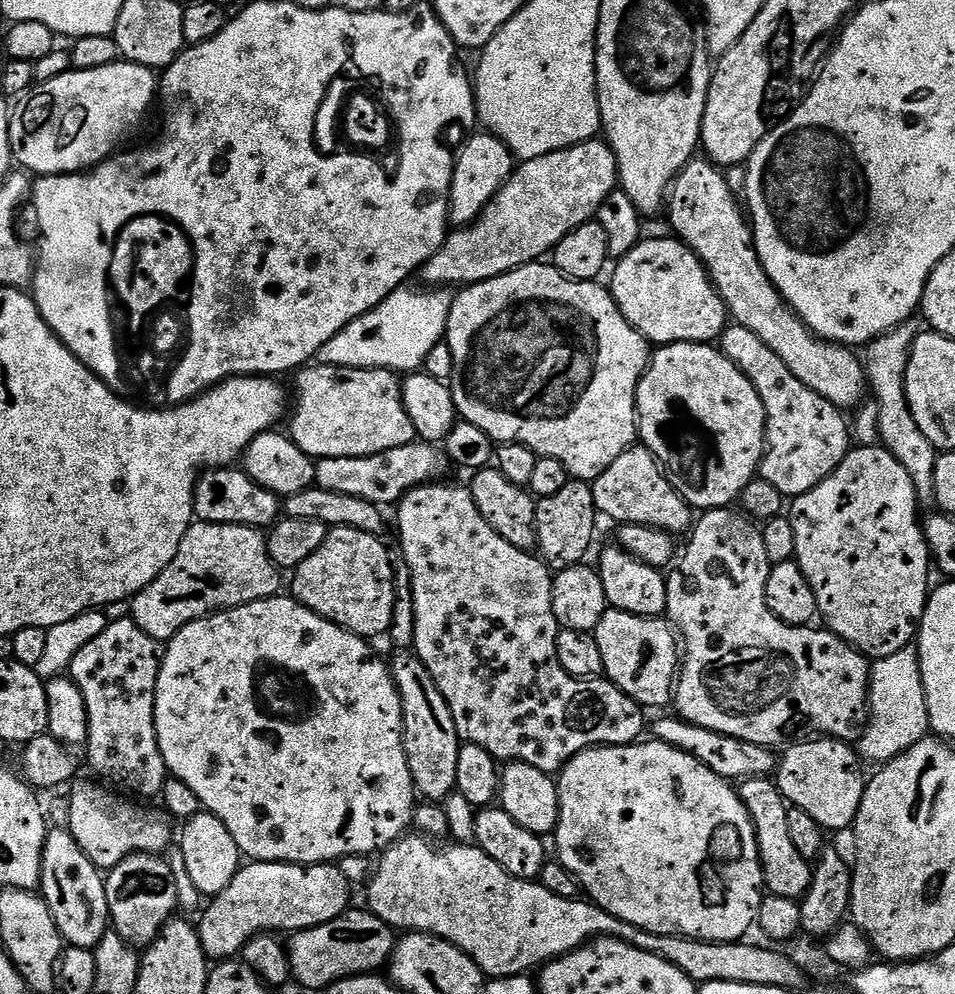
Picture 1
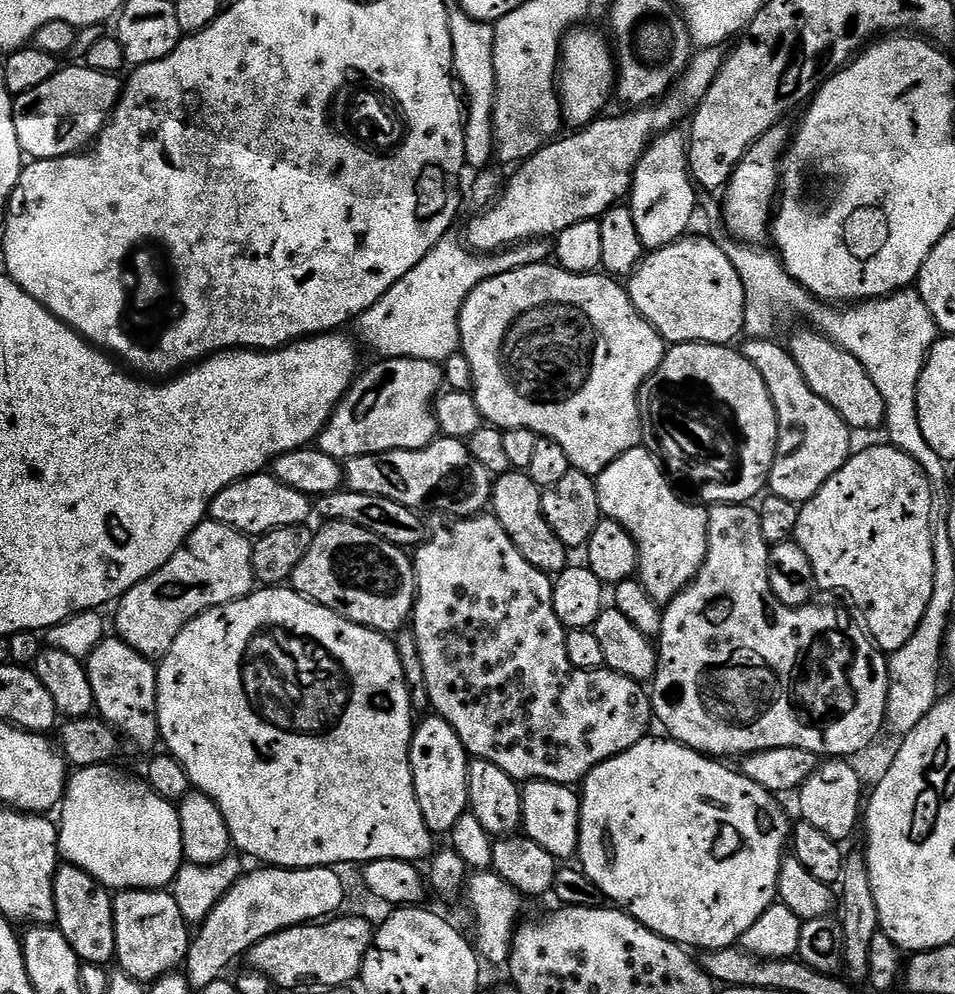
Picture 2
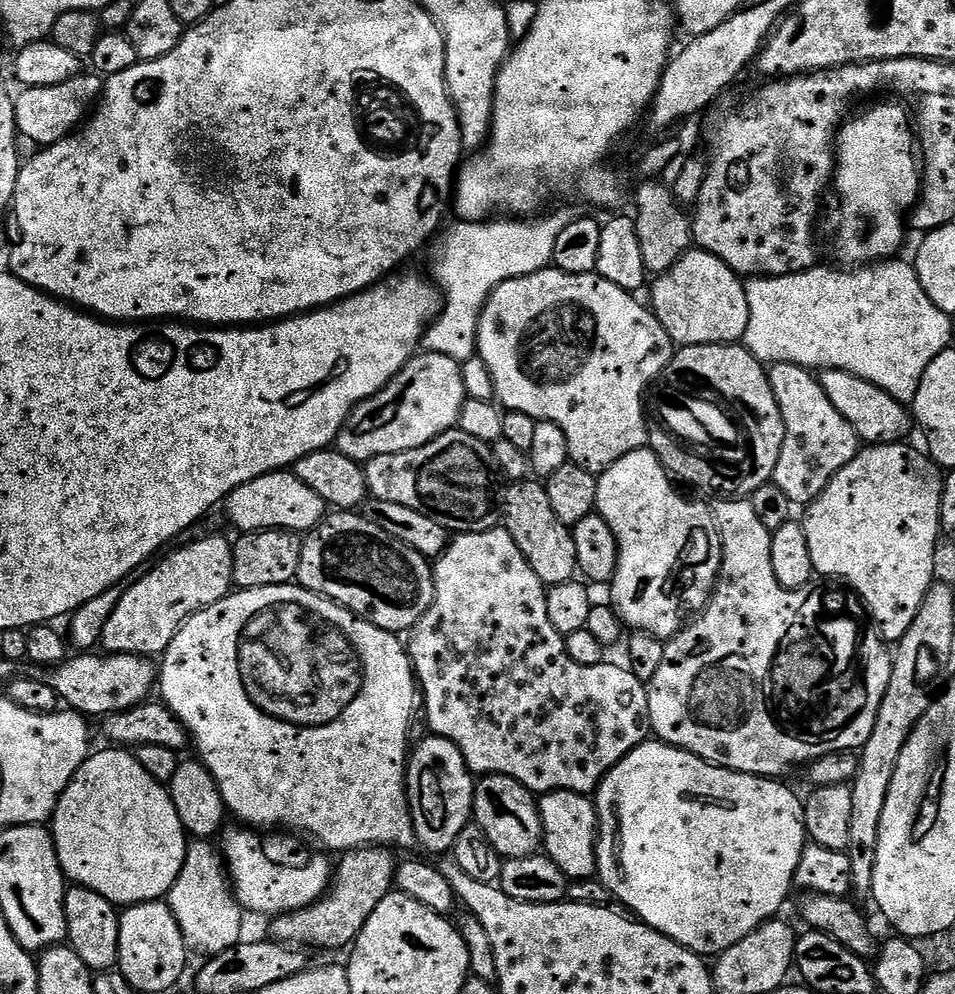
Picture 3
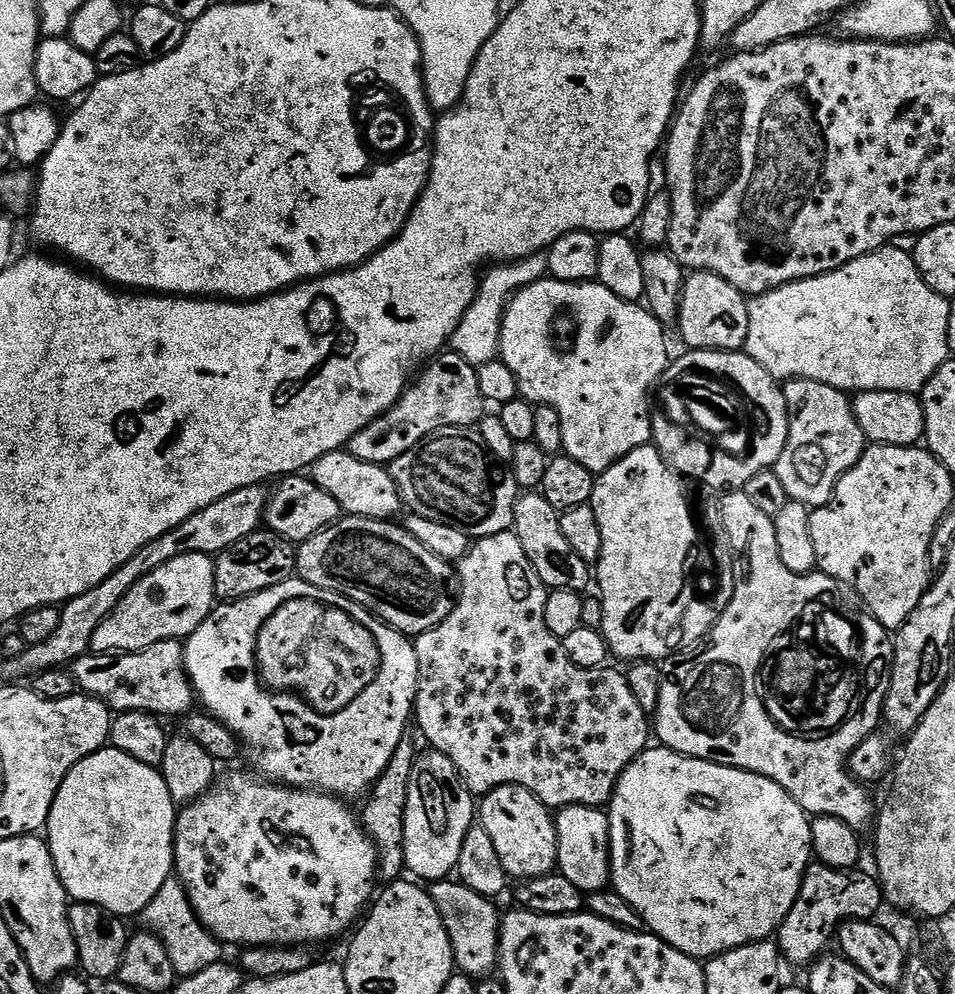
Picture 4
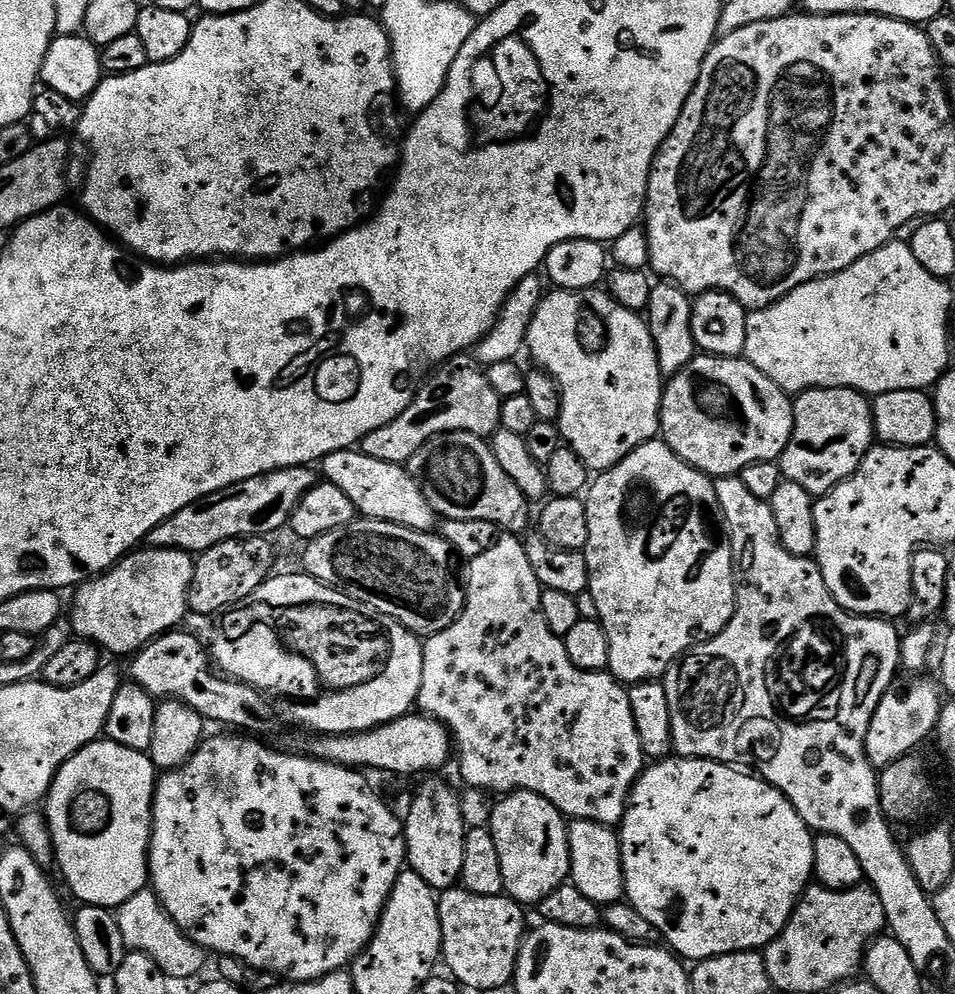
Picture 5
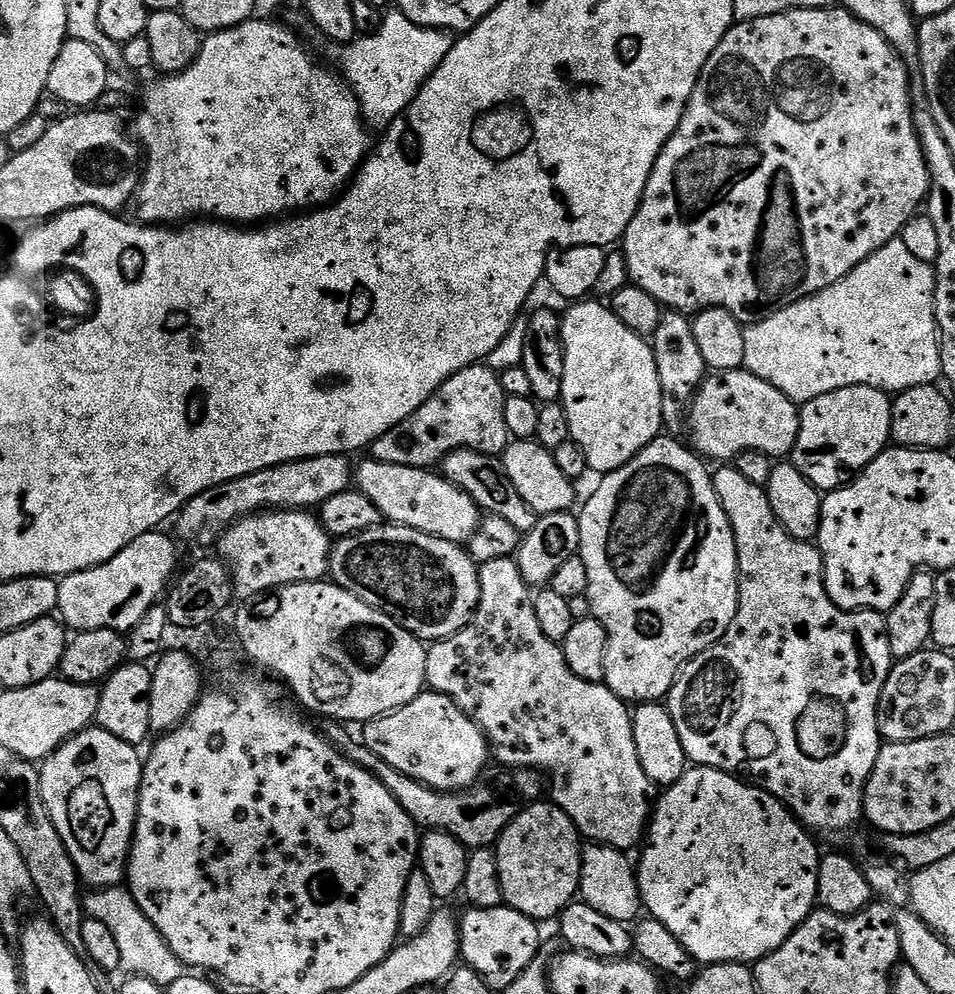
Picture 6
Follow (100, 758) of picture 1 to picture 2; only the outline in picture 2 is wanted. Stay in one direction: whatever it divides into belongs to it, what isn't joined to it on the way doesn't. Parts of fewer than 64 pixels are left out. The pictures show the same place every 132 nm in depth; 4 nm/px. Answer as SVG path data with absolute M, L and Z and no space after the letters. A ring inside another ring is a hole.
M105 638L86 657L86 667L92 702L99 719L105 720L125 741L128 739L136 748L152 748L158 744L160 727L157 665L149 657L138 654L138 650L131 648L126 641Z

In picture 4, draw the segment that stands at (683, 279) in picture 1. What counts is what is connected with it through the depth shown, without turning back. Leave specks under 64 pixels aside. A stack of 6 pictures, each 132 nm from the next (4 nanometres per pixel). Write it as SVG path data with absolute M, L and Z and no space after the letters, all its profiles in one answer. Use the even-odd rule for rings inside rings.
M692 272L680 295L680 336L692 350L739 352L748 337L748 300L730 282L712 272Z

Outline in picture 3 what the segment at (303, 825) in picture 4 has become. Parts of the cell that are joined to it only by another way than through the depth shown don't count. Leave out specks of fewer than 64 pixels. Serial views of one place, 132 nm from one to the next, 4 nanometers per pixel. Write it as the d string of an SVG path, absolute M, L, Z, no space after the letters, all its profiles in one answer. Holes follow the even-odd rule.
M244 826L235 827L223 829L222 860L232 893L245 913L261 912L265 918L273 918L286 912L296 912L299 908L310 907L328 891L334 873L333 865L316 864L315 854L303 848L295 835L272 834L263 844L255 831Z

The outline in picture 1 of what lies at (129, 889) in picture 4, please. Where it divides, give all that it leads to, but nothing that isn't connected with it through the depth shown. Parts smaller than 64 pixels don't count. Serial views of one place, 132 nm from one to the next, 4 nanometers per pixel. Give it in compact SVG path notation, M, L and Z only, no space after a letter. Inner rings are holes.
M99 783L79 784L71 789L73 792L68 800L66 827L78 842L78 846L82 846L86 858L90 858L90 862L94 862L97 868L111 870L114 866L118 866L118 862L122 862L135 852L160 854L171 840L173 843L174 828L173 832L171 828L173 825L163 815L160 817L152 812L143 812L132 804L124 804L121 808L116 808L115 791Z

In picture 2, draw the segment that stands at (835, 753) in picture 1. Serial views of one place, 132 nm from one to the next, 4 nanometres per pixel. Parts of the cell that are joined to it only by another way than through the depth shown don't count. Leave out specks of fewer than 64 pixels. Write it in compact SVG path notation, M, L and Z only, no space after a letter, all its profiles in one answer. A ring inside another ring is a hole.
M828 758L817 763L816 769L806 778L798 790L803 823L822 830L826 838L845 842L852 836L862 820L862 796L860 800L860 776L844 758Z

